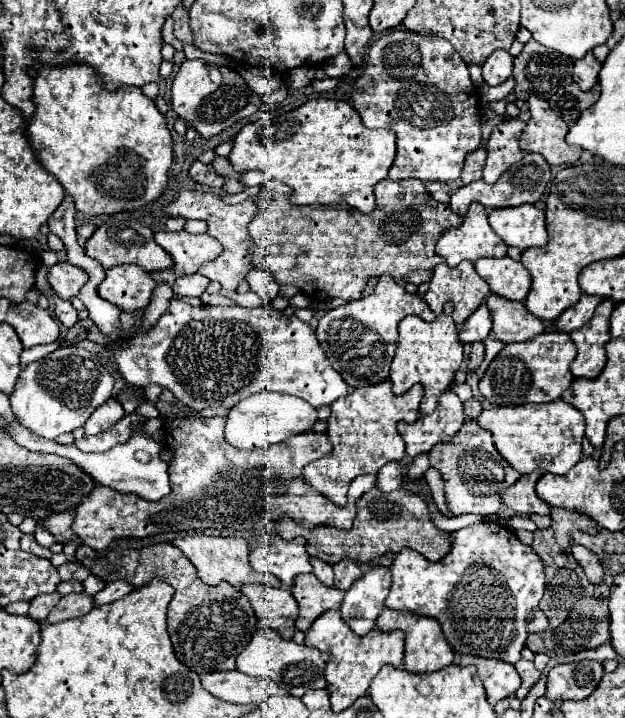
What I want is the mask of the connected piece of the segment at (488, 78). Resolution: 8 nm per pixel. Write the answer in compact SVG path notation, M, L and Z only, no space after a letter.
M496 50L484 62L484 82L488 86L498 86L512 76L512 56L506 50Z

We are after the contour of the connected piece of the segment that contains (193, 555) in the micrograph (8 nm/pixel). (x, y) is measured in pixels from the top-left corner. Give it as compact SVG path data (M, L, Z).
M182 536L176 538L172 542L176 548L180 548L184 552L184 556L196 566L198 576L208 584L208 586L216 586L222 580L240 588L244 584L252 584L252 582L260 582L272 588L280 588L280 580L276 576L270 574L260 574L258 570L254 570L248 562L250 556L250 544L244 538L216 538L216 536Z

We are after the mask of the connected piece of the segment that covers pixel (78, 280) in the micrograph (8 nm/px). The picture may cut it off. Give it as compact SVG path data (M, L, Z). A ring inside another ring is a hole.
M58 262L50 268L48 282L60 298L72 300L74 296L78 296L84 282L88 282L88 274L78 266L72 266L68 262Z

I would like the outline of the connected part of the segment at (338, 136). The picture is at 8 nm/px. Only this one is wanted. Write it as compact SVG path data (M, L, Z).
M314 98L314 100L308 100L306 104L302 104L300 108L292 110L292 112L286 112L278 118L270 118L270 120L256 120L256 122L250 122L246 124L234 138L234 146L232 146L232 152L228 154L228 160L232 164L232 168L236 172L250 172L250 170L260 170L268 180L278 180L282 184L286 184L292 194L290 194L290 202L292 204L332 204L332 202L348 202L352 208L368 214L374 210L374 184L378 184L380 180L386 178L392 162L394 162L394 156L396 156L396 136L390 132L390 130L370 130L362 124L360 116L356 114L356 110L344 102L344 100L328 100L328 98Z

